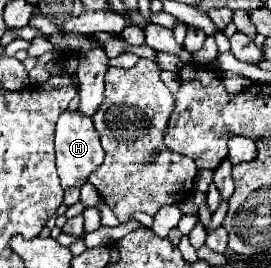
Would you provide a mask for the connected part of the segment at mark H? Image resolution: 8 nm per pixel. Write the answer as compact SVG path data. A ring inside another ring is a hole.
M66 110L56 124L56 166L58 166L58 176L60 176L60 186L72 188L72 186L82 186L88 176L102 164L104 160L104 150L100 146L100 138L94 130L92 118L86 114L80 114L80 110Z

